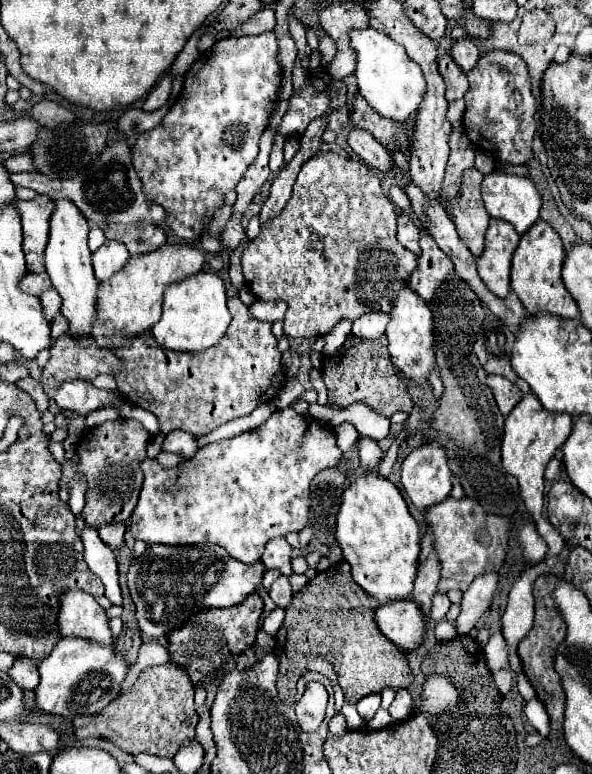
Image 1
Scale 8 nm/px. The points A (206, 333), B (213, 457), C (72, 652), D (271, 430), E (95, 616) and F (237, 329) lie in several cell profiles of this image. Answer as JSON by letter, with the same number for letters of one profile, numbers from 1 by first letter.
{"A":1,"B":2,"C":3,"D":2,"E":4,"F":5}

